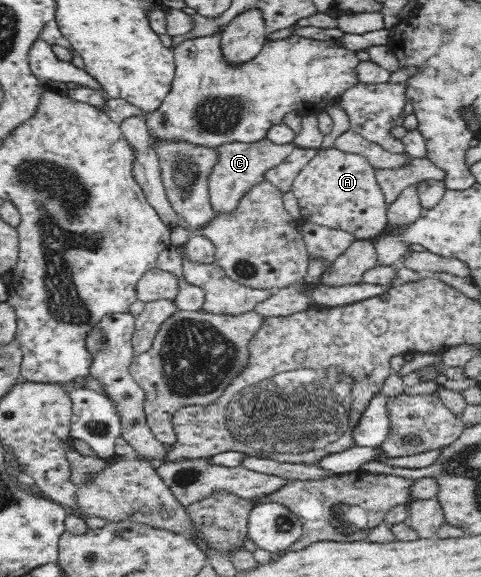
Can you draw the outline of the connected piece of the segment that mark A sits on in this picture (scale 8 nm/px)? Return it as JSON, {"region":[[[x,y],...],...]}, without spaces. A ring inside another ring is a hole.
{"region":[[[338,148],[320,150],[296,176],[291,192],[296,196],[300,214],[306,221],[342,229],[356,239],[377,237],[387,226],[386,199],[365,156]]]}

